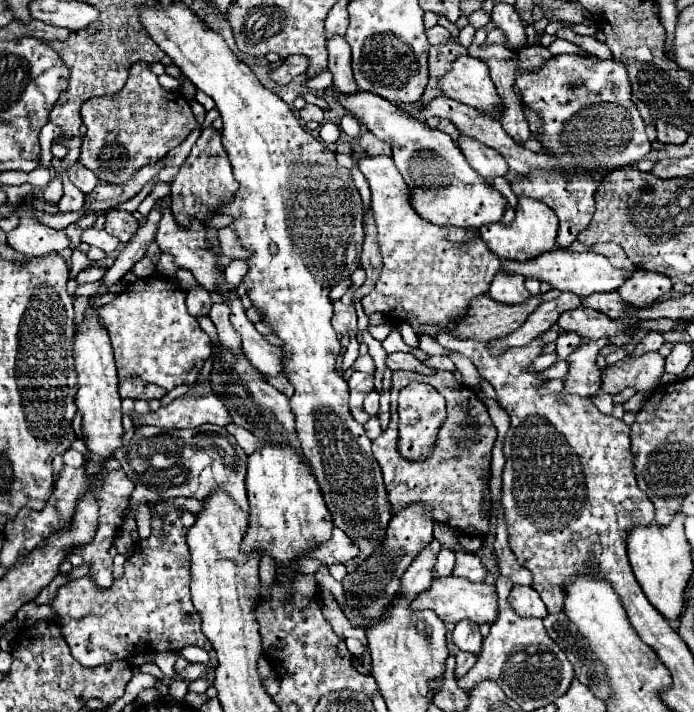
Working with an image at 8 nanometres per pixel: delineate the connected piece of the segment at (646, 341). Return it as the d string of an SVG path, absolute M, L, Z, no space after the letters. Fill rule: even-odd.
M649 332L639 344L637 344L637 348L633 350L633 356L641 356L643 352L655 352L655 350L659 350L661 346L663 346L663 334L659 334L659 332Z

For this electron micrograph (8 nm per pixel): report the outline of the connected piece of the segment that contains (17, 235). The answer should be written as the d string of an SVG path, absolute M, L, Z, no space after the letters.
M29 200L21 202L19 226L7 234L7 242L13 250L27 256L61 252L69 246L69 238L65 236L65 232L51 230L35 218L35 206Z

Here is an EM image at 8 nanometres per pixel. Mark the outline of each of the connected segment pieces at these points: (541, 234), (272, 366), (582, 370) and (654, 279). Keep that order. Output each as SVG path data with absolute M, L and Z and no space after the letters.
M519 198L515 208L515 218L509 226L505 224L485 224L479 228L479 236L485 240L485 244L503 260L517 260L525 262L531 258L537 258L543 252L549 252L555 248L555 236L557 236L557 224L555 214L551 214L551 208L547 208L543 202L531 200L531 198Z
M235 294L227 296L227 304L231 306L231 322L235 330L241 334L243 340L243 352L247 360L259 368L261 374L265 376L279 376L285 372L283 368L283 350L279 346L269 344L249 322L245 316L245 310L241 306L241 300L235 300Z
M605 338L599 340L581 340L581 346L569 354L567 364L569 364L569 372L565 374L563 382L565 388L557 394L557 396L567 396L567 394L577 394L577 396L595 396L599 392L601 386L601 370L597 366L597 356L601 352L601 348L607 346Z
M637 270L625 284L619 286L619 296L627 308L647 308L659 300L659 296L671 290L671 280L663 274Z

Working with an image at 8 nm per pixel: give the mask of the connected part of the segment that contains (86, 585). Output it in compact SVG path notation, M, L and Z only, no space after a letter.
M171 510L163 518L153 516L151 538L137 542L135 552L125 562L123 578L113 580L113 586L109 590L95 588L89 576L71 580L69 584L59 588L57 598L53 600L51 606L55 612L59 612L61 632L65 634L71 654L75 656L75 660L79 660L79 664L93 668L93 666L109 664L113 660L125 660L129 656L143 654L143 652L179 652L181 648L191 646L191 644L205 648L207 652L211 650L211 642L201 632L201 620L189 596L191 554L185 542L187 526L183 522L193 522L193 516L187 512L179 512L179 510Z

